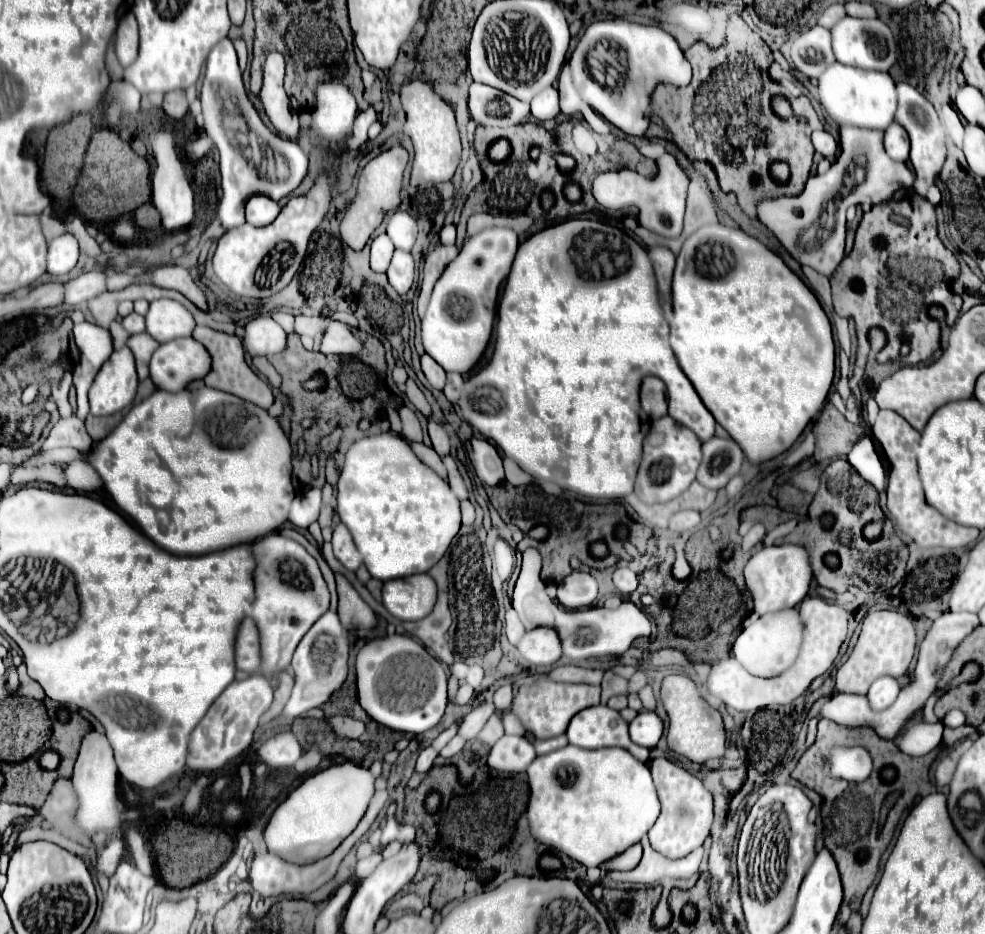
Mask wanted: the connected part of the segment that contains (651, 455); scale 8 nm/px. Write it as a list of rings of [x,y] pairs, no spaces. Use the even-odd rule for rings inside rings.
[[[664,416],[652,422],[652,428],[644,440],[644,456],[636,476],[634,492],[646,504],[668,502],[680,496],[696,478],[696,470],[702,460],[702,442],[690,430],[680,426],[674,418]]]

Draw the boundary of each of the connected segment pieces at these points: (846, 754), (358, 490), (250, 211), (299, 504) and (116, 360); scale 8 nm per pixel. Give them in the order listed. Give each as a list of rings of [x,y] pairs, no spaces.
[[[836,748],[830,758],[832,776],[848,782],[864,782],[872,772],[872,756],[866,748]]]
[[[390,432],[362,438],[350,446],[340,472],[336,500],[340,520],[348,526],[368,572],[382,582],[428,572],[444,556],[460,530],[460,500],[450,490],[448,482],[420,462],[404,438]]]
[[[252,196],[246,202],[246,222],[252,226],[268,226],[280,214],[280,204],[268,196]]]
[[[310,488],[308,492],[298,494],[290,508],[290,522],[304,524],[304,528],[308,528],[312,522],[318,520],[320,506],[322,506],[322,490]]]
[[[128,346],[114,350],[90,388],[90,412],[94,416],[110,416],[126,408],[134,400],[136,386],[138,376],[132,350]]]

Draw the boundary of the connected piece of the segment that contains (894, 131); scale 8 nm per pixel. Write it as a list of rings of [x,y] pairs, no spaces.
[[[892,122],[888,128],[886,128],[886,136],[884,136],[884,148],[888,152],[888,156],[892,160],[898,160],[898,162],[906,162],[908,160],[908,152],[910,152],[910,140],[908,140],[908,132]]]

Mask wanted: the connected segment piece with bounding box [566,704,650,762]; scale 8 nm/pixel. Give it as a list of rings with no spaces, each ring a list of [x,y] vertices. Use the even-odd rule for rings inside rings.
[[[598,704],[592,708],[584,708],[576,718],[572,718],[568,726],[568,740],[580,748],[606,748],[606,746],[622,746],[640,762],[648,762],[650,750],[640,748],[630,740],[630,736],[620,732],[620,726],[628,726],[628,722],[620,716],[620,712]]]

